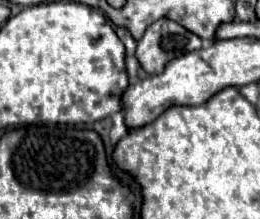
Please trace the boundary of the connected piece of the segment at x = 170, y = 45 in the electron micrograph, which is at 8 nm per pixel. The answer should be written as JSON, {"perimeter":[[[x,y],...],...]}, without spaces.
{"perimeter":[[[161,18],[145,30],[141,40],[137,40],[135,56],[147,74],[161,74],[169,60],[199,50],[201,44],[197,34],[169,18]]]}

